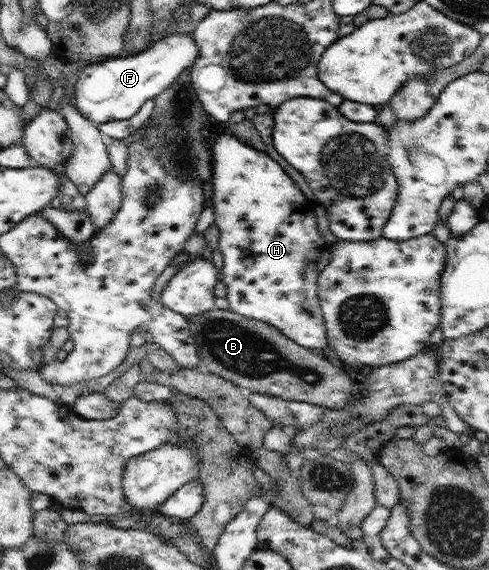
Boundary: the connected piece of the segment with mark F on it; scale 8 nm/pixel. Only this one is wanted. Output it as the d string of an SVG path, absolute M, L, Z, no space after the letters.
M193 31L175 32L150 48L133 56L116 56L98 63L84 64L77 74L75 106L79 112L98 126L113 120L131 118L150 98L165 92L181 72L189 72L199 58Z

